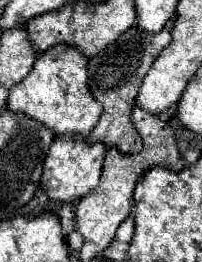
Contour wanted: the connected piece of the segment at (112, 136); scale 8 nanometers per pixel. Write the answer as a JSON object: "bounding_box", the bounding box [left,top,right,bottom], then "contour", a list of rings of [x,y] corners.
{"bounding_box":[87,16,175,154],"contour":[[[175,16],[157,34],[139,30],[139,26],[131,26],[113,44],[109,44],[105,50],[101,50],[99,54],[95,54],[89,60],[89,66],[87,66],[89,68],[89,88],[91,88],[93,98],[103,104],[103,114],[101,114],[97,126],[91,130],[89,142],[105,142],[107,146],[117,146],[119,152],[123,152],[123,154],[141,152],[143,140],[131,122],[131,110],[133,110],[133,102],[137,98],[141,80],[149,72],[153,60],[171,42],[173,22],[175,22]]]}

